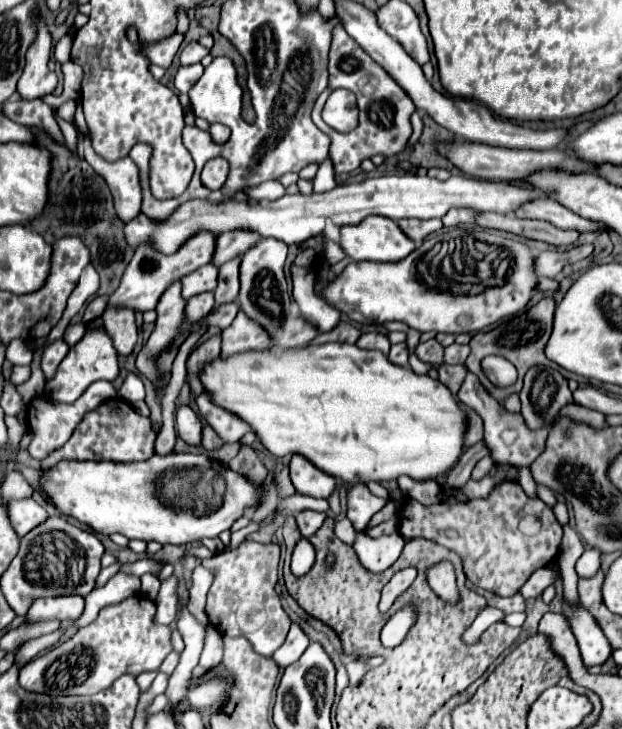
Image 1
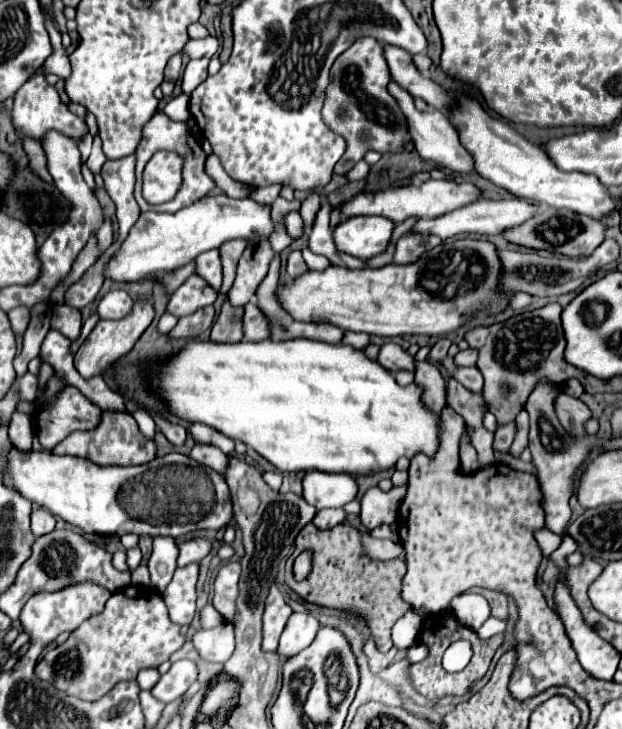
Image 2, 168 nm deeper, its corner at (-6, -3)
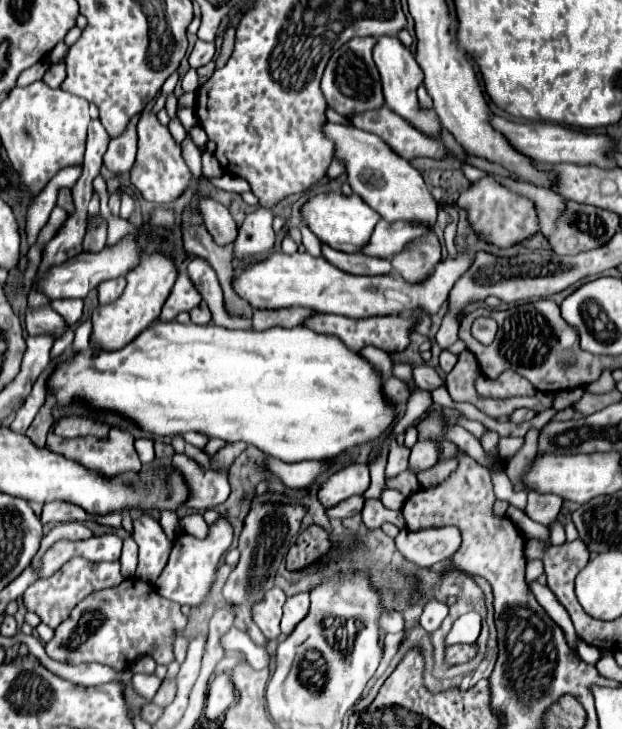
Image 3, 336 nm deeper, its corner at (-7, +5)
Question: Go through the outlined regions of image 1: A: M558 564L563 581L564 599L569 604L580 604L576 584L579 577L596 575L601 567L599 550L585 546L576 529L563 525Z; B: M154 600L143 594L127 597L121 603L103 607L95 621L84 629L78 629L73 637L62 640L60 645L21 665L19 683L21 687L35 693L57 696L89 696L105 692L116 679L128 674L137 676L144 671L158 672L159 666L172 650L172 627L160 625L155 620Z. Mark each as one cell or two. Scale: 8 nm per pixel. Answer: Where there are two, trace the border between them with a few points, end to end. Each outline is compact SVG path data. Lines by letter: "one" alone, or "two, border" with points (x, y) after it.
A: two, border (587, 547), (575, 561), (574, 569), (579, 576)
B: one

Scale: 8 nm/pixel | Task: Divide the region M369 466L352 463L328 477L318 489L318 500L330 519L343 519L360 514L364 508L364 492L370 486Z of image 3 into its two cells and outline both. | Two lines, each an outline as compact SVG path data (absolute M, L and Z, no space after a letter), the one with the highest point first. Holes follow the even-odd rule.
M352 463L328 477L318 489L318 500L325 509L333 508L347 498L363 495L370 486L369 466Z
M361 494L347 498L333 508L326 509L326 516L330 519L343 519L360 514L364 508L365 499Z

